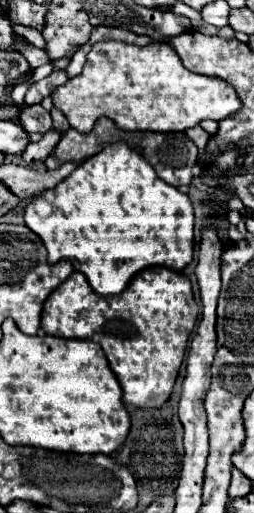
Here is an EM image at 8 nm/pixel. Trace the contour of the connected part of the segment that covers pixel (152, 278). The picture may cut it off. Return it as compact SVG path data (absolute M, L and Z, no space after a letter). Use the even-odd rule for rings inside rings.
M151 267L137 273L123 293L111 295L111 297L97 295L89 287L85 277L79 275L79 271L73 271L45 301L41 329L43 333L53 337L91 339L99 343L105 351L105 357L113 373L117 375L121 383L123 403L135 405L135 407L161 407L171 397L197 317L199 317L199 307L193 297L191 281L183 273L171 271L167 267Z

